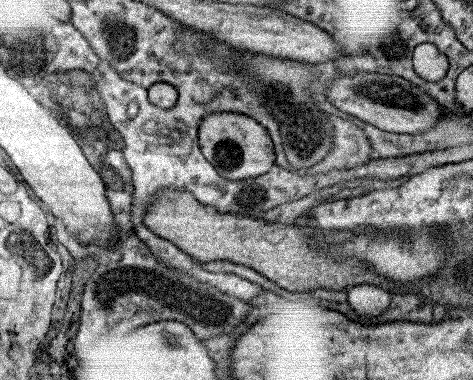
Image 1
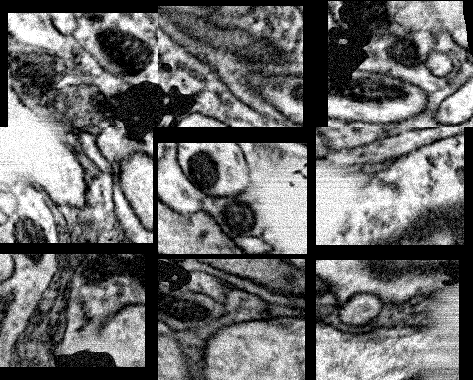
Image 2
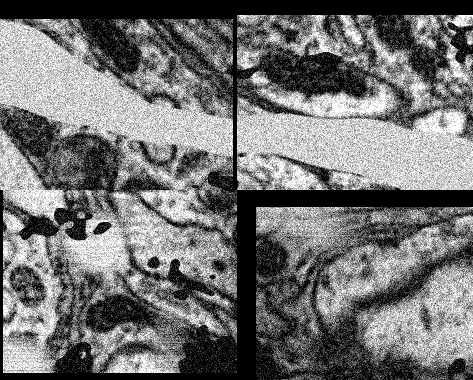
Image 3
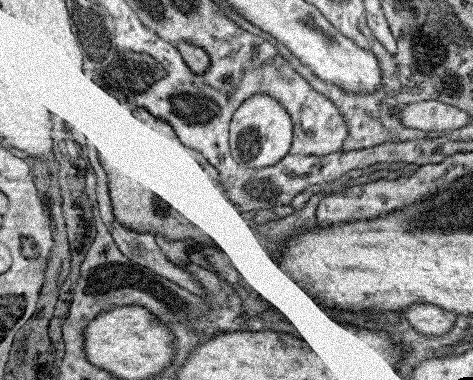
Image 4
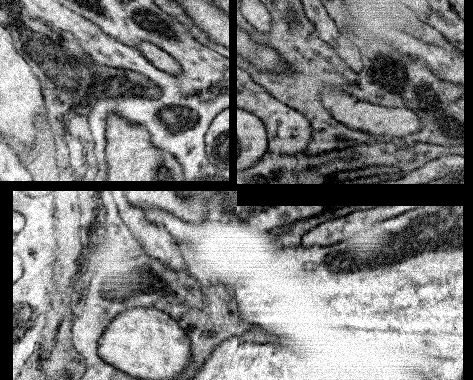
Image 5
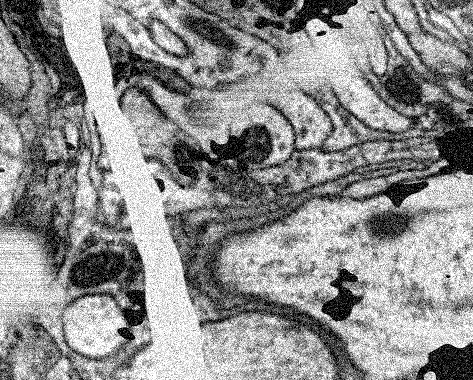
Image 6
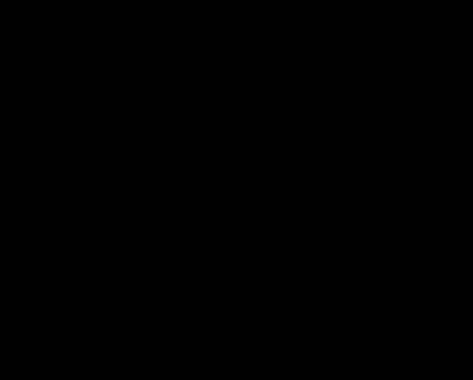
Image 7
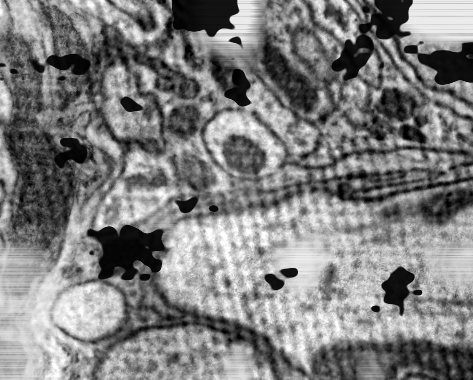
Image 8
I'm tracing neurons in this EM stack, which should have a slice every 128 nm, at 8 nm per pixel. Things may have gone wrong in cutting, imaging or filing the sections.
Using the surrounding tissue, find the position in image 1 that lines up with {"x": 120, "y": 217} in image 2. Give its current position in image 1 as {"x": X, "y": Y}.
{"x": 126, "y": 224}

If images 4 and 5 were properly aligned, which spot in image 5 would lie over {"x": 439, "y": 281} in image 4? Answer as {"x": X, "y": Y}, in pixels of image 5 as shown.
{"x": 412, "y": 316}

